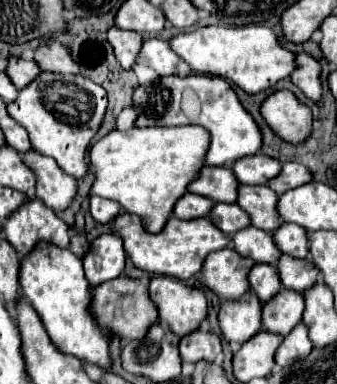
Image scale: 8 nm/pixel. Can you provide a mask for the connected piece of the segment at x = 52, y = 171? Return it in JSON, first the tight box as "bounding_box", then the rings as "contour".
{"bounding_box":[21,148,77,212],"contour":[[[29,148],[21,154],[21,160],[35,172],[35,194],[49,208],[61,212],[73,202],[73,196],[77,192],[77,180],[73,176],[65,176],[65,172],[57,166],[57,162],[51,156]]]}

